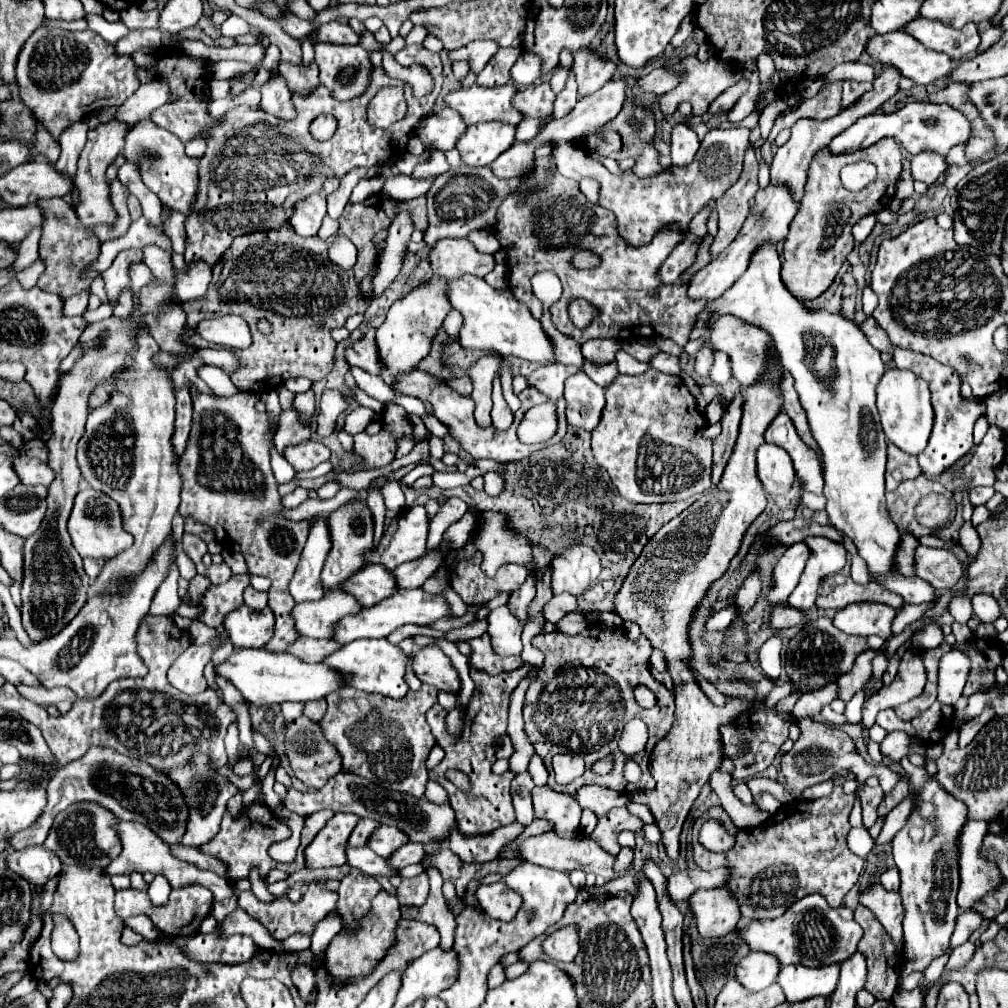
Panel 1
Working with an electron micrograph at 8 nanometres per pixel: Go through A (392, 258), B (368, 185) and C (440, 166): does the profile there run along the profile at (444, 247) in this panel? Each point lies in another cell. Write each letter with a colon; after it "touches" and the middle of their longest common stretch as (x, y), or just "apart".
A: apart
B: apart
C: apart

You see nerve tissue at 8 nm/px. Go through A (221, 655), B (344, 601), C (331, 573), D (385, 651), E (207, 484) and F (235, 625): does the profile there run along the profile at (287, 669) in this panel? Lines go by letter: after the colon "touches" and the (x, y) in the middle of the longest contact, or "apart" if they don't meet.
A: touches (226, 660)
B: apart
C: apart
D: touches (338, 671)
E: touches (274, 651)
F: touches (249, 647)

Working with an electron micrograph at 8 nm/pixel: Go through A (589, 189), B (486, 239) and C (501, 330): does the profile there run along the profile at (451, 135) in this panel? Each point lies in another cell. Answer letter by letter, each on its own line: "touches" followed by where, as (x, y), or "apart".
A: apart
B: apart
C: apart

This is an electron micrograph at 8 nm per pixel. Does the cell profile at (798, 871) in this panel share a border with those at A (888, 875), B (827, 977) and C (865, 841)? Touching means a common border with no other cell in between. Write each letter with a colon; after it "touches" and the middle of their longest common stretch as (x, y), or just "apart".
A: apart
B: apart
C: touches (849, 847)

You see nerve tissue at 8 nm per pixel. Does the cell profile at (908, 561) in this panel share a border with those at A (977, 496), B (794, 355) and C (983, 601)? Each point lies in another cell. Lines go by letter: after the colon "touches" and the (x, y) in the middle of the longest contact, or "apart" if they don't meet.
A: apart
B: touches (895, 561)
C: apart

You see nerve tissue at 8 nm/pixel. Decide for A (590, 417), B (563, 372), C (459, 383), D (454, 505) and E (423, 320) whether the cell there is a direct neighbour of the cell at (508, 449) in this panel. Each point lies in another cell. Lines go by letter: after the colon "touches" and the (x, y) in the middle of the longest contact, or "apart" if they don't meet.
A: touches (564, 412)
B: touches (539, 390)
C: touches (456, 390)
D: apart
E: touches (402, 374)

